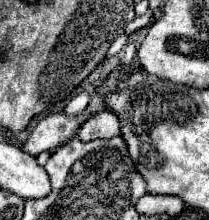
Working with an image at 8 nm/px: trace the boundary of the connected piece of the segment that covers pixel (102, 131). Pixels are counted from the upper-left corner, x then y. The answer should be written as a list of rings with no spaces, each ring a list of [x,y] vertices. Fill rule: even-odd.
[[[97,110],[81,124],[77,136],[83,142],[89,142],[99,138],[113,138],[113,136],[119,136],[119,132],[121,130],[119,130],[117,116],[113,116],[113,112],[109,110]]]

